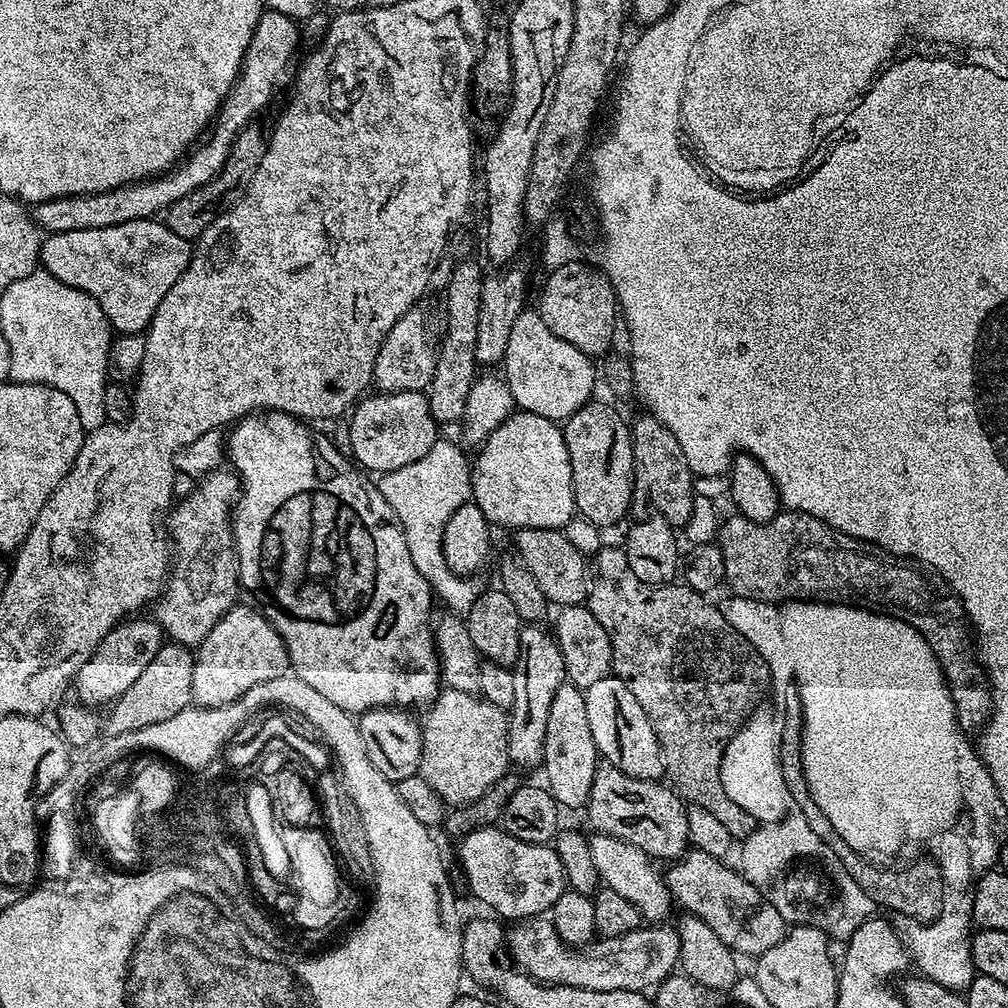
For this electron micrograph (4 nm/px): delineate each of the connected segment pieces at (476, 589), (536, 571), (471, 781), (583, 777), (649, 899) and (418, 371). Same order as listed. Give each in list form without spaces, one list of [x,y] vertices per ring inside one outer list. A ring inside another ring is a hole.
[[[436,439],[426,458],[418,458],[418,462],[402,466],[402,470],[383,473],[379,477],[378,487],[382,498],[390,502],[390,510],[398,514],[398,522],[402,522],[402,530],[406,534],[410,558],[414,558],[414,566],[418,566],[418,570],[428,580],[435,599],[439,603],[441,600],[451,615],[466,618],[470,614],[470,606],[474,606],[480,596],[482,585],[476,578],[452,572],[443,554],[443,532],[447,523],[459,507],[473,499],[473,465],[470,456],[468,458],[456,444],[459,443],[451,439]]]
[[[522,528],[515,533],[516,552],[521,564],[524,564],[530,574],[534,574],[534,582],[542,590],[545,598],[556,606],[567,606],[569,604],[584,604],[588,599],[588,585],[590,583],[590,568],[586,563],[586,558],[579,553],[567,540],[563,531],[554,529],[532,529]]]
[[[449,687],[441,691],[427,712],[428,717],[423,717],[422,720],[424,737],[418,775],[426,778],[426,782],[430,782],[434,790],[438,790],[445,805],[459,806],[474,802],[474,798],[486,794],[486,790],[490,790],[490,786],[494,786],[494,782],[498,782],[498,778],[502,778],[509,771],[508,712],[488,703],[479,695]]]
[[[564,683],[550,702],[550,719],[546,722],[546,746],[542,773],[548,781],[546,787],[561,809],[587,809],[590,786],[594,786],[594,774],[602,757],[594,746],[594,734],[590,734],[590,722],[586,715],[585,689]]]
[[[602,830],[588,836],[589,846],[594,868],[597,870],[599,879],[603,887],[615,890],[622,894],[622,898],[627,898],[629,902],[634,902],[638,906],[641,917],[648,922],[664,922],[674,909],[674,901],[671,893],[668,892],[667,879],[658,869],[652,865],[652,860],[643,851],[639,844],[631,844],[627,838],[619,836],[608,836]]]
[[[414,306],[388,331],[382,342],[376,365],[372,371],[375,387],[380,392],[424,392],[434,378],[434,366],[438,355],[437,341],[432,341],[428,320],[420,306]]]

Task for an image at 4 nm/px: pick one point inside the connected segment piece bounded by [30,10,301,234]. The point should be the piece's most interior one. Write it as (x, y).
(275, 37)

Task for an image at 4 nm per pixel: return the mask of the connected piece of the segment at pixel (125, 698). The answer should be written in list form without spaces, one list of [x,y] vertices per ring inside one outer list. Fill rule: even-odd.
[[[171,642],[161,645],[152,663],[142,670],[141,677],[111,705],[111,714],[104,718],[103,733],[107,736],[130,733],[156,722],[166,722],[189,707],[193,701],[194,660],[195,655],[185,645]]]

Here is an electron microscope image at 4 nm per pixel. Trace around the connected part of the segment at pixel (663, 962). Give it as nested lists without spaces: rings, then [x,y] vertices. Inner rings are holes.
[[[538,915],[527,920],[515,921],[507,929],[506,947],[515,967],[542,984],[549,986],[561,984],[571,988],[602,990],[603,992],[622,990],[623,992],[647,993],[673,975],[680,962],[680,935],[672,926],[641,926],[630,934],[597,939],[591,946],[581,950],[579,947],[566,943],[562,938],[558,938],[558,930],[552,925],[551,919]]]

